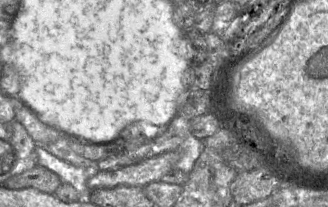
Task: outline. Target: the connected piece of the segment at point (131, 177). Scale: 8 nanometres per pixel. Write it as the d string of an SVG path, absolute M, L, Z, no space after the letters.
M170 151L117 170L100 170L91 174L87 185L91 191L117 186L143 188L152 182L160 181L175 168L178 159L178 151Z

